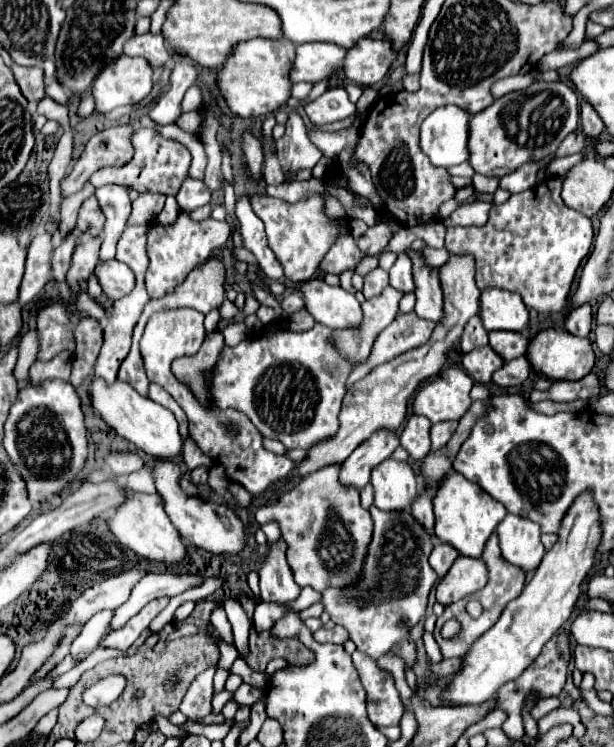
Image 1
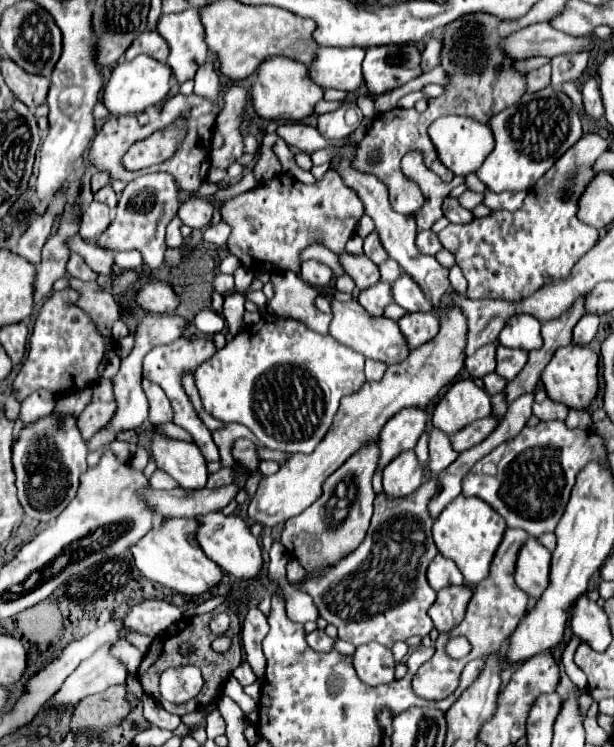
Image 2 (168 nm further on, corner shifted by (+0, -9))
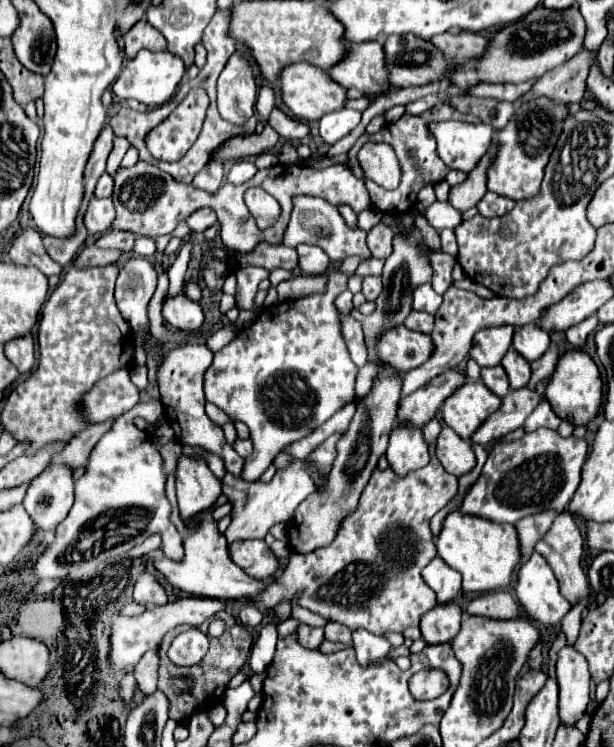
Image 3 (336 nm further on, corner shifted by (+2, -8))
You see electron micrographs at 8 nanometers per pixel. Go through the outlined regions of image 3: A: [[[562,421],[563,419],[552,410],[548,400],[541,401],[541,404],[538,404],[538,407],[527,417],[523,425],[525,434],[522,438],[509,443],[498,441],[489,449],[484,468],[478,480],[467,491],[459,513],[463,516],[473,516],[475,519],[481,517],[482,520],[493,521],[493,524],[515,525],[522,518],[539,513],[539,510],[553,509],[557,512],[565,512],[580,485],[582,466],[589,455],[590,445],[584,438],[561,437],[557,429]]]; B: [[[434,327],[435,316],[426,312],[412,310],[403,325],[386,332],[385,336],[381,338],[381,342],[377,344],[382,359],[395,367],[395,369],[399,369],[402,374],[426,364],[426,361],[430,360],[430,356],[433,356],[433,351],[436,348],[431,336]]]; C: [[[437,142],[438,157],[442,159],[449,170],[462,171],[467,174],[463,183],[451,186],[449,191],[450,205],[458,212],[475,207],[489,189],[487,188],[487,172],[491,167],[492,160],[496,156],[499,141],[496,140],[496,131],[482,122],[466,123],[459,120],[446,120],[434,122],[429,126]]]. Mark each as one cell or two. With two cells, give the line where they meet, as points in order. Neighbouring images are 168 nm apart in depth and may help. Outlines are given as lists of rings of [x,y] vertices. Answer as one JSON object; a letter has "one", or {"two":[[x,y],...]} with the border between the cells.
{"A":{"two":[[556,430],[542,426],[525,434]]},"B":{"two":[[403,324],[412,330],[430,334]]},"C":{"two":[[495,139],[490,143],[476,164],[466,173]]}}

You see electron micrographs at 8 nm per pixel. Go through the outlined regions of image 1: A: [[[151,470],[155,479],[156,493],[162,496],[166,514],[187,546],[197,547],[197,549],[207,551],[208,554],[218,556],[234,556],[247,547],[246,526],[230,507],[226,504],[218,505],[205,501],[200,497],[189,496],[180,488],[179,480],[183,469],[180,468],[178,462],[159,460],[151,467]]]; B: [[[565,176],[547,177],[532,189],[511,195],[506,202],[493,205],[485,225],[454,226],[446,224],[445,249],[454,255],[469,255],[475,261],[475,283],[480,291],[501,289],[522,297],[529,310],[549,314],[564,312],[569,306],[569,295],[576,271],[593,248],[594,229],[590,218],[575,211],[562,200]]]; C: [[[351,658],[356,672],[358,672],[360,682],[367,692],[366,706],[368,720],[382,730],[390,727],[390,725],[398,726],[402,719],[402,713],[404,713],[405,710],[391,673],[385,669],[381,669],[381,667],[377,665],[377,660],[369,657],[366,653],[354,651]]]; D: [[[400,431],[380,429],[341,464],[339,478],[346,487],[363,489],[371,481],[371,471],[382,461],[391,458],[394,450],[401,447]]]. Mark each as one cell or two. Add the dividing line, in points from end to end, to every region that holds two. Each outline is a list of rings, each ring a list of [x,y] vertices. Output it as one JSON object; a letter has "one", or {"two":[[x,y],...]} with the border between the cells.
{"A":"one","B":"one","C":"one","D":"one"}

